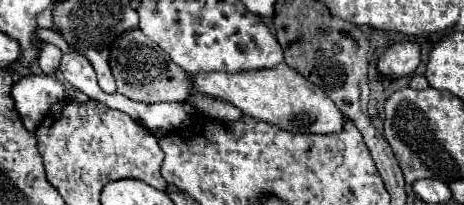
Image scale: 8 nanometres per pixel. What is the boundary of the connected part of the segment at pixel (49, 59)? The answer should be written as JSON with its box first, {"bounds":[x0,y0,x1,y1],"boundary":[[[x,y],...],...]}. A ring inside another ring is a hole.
{"bounds":[38,49,62,73],"boundary":[[[44,49],[42,53],[40,53],[40,57],[38,57],[38,63],[40,63],[40,67],[42,67],[42,71],[44,73],[54,73],[56,69],[58,69],[58,63],[60,63],[60,55],[62,55],[62,51],[60,49]]]}

